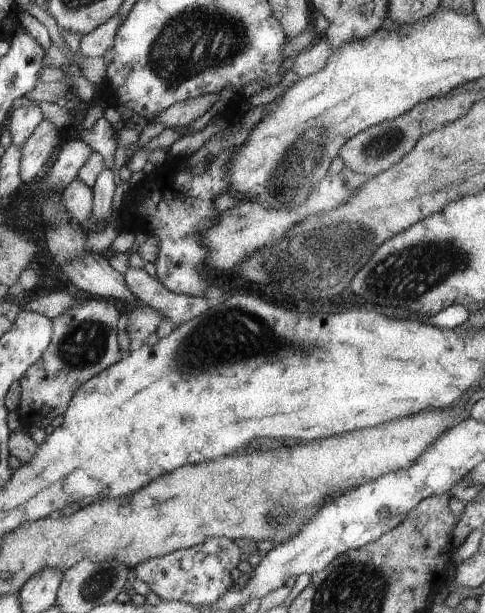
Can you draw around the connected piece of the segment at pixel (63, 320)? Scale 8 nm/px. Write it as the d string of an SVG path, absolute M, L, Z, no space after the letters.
M91 298L76 301L71 308L52 319L54 339L42 357L20 378L22 390L16 413L23 429L34 426L46 430L54 417L64 415L82 385L123 359L125 353L120 350L116 334L121 314L121 308L113 302Z

